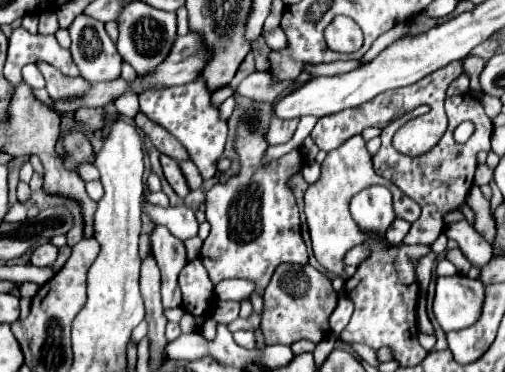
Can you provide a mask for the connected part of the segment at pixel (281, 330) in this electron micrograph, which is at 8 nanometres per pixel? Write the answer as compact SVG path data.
M283 263L273 273L265 293L263 293L263 313L261 313L261 331L267 345L293 345L295 341L309 339L315 345L329 337L329 315L337 307L337 293L331 287L331 279L311 265L293 265Z

